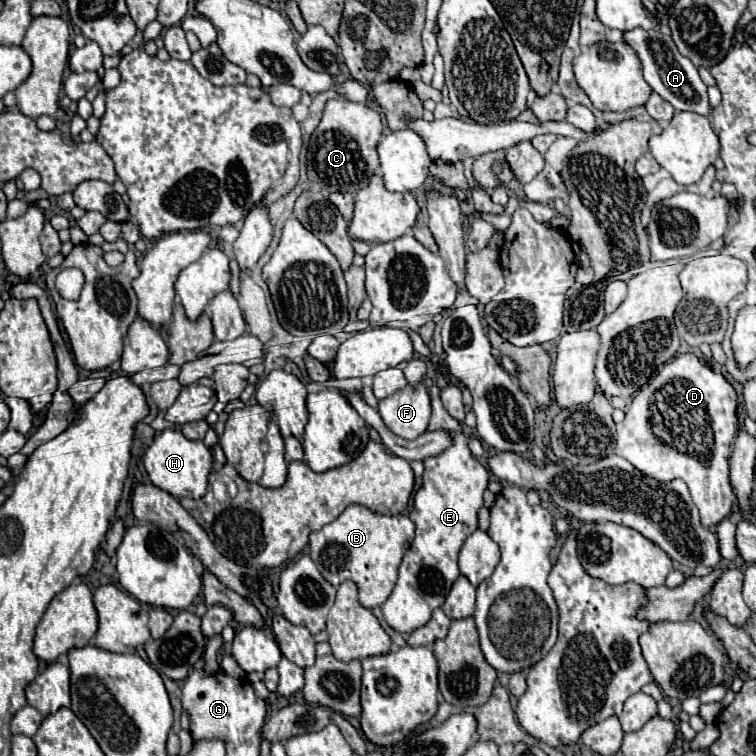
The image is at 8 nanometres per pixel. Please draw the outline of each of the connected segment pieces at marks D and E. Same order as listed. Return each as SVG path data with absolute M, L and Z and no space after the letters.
M684 353L674 361L658 367L648 383L640 387L638 395L632 399L626 417L616 427L616 453L630 461L640 473L668 483L672 479L682 479L692 495L694 505L700 511L700 519L704 527L716 527L722 519L730 517L734 505L734 491L728 477L728 459L730 459L730 443L738 433L738 417L736 417L738 395L736 389L708 363L700 363L696 353Z
M454 433L454 447L450 451L424 459L424 465L424 483L414 495L410 513L410 519L416 523L416 537L400 565L396 587L382 605L386 623L400 633L410 633L426 625L432 611L444 603L454 579L460 575L458 551L478 527L478 509L484 505L482 493L490 479L490 471L472 457L468 439L462 433Z

